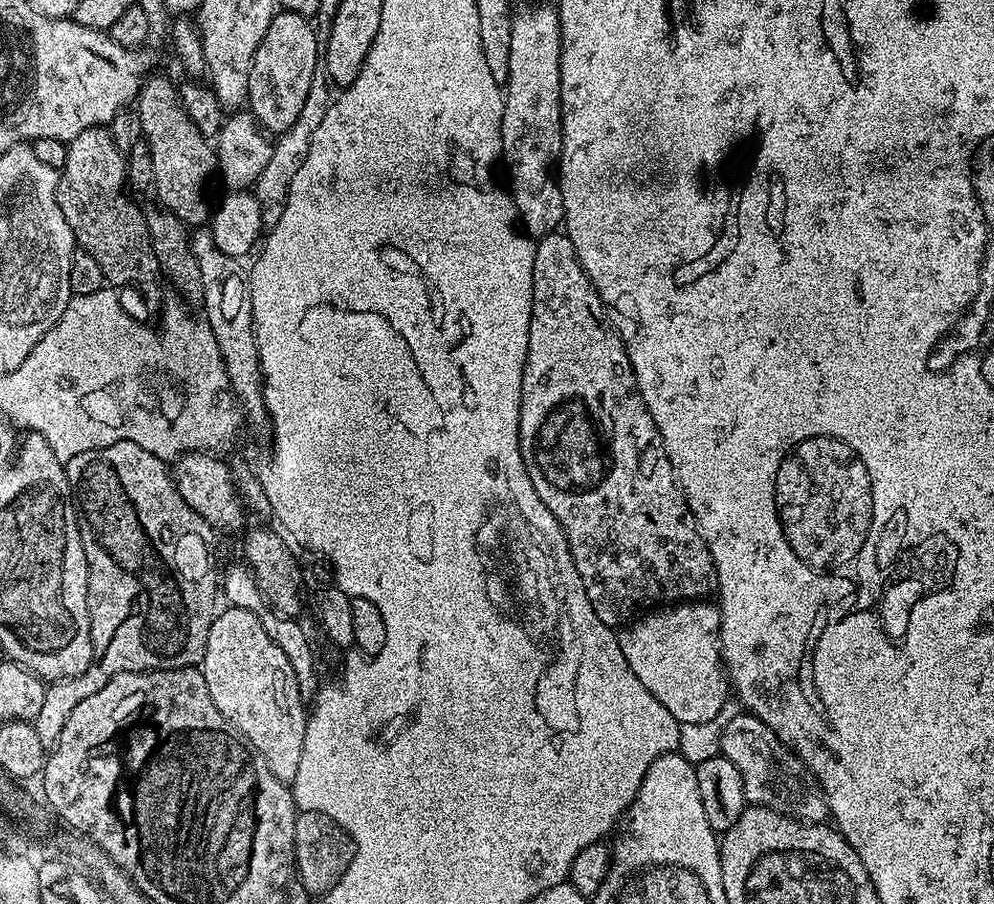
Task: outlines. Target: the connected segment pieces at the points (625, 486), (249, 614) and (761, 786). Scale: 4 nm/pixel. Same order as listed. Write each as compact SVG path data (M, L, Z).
M560 230L551 232L539 237L535 241L535 246L530 342L526 354L526 366L522 374L522 398L520 399L520 453L526 462L530 482L534 482L534 490L538 490L538 498L546 502L546 510L550 510L550 514L558 518L566 534L566 542L570 546L574 566L578 566L578 578L582 578L582 586L586 586L586 598L590 598L590 606L594 606L594 614L602 618L606 627L613 630L619 629L635 620L638 614L655 609L657 606L703 601L711 597L708 596L711 592L713 595L717 591L712 555L698 530L694 514L684 497L684 491L676 483L676 475L664 449L662 434L658 426L654 426L654 418L650 418L650 410L646 410L646 402L642 402L642 394L636 385L634 370L630 366L630 358L626 354L620 333L610 322L608 311L600 301L600 295L590 282L586 270L582 270L578 262L578 254L574 250L574 242L570 242L567 234Z
M229 606L225 612L224 609L217 611L206 638L202 671L214 706L218 706L237 733L251 744L274 778L292 781L302 758L308 712L290 658L286 658L286 654L278 650L274 638L266 634L260 617L248 608L235 606Z
M741 712L725 721L721 736L721 755L738 766L746 790L748 804L769 808L778 814L798 820L801 824L823 824L829 819L828 800L820 789L816 775L804 765L804 760L786 747L768 724L749 712Z

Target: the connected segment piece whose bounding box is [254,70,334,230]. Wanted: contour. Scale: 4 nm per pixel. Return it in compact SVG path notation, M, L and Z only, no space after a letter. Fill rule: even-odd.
M318 70L310 82L310 94L306 94L306 103L298 113L298 118L294 118L294 126L290 126L290 130L281 132L275 137L270 162L266 162L262 174L258 174L254 185L254 195L260 207L265 229L271 230L278 222L278 218L282 218L290 182L294 182L294 174L298 174L298 166L306 162L306 154L310 150L314 130L318 130L322 118L326 118L326 110L334 99L333 93L328 93L328 88L330 89L330 81L327 72Z

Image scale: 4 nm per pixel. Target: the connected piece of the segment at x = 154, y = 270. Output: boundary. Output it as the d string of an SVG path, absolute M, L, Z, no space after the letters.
M104 126L84 128L82 134L67 141L66 148L64 169L59 169L56 181L56 201L77 245L98 262L105 281L113 289L137 288L150 307L159 309L160 263L150 242L145 213L140 213L139 206L126 191L125 153L118 150L111 131Z

